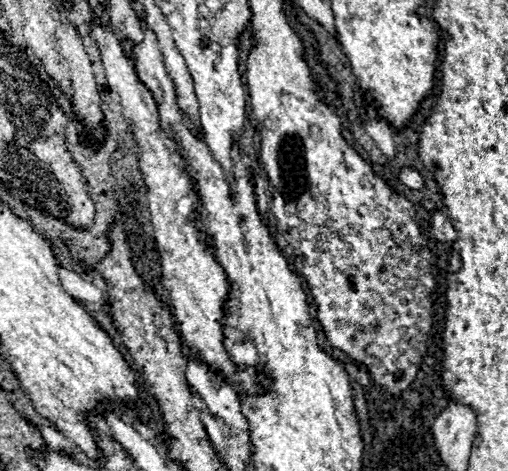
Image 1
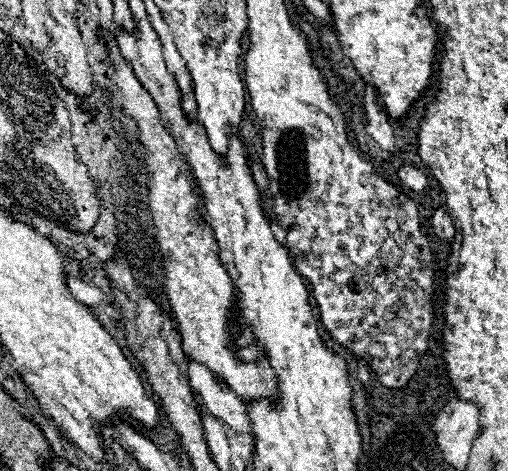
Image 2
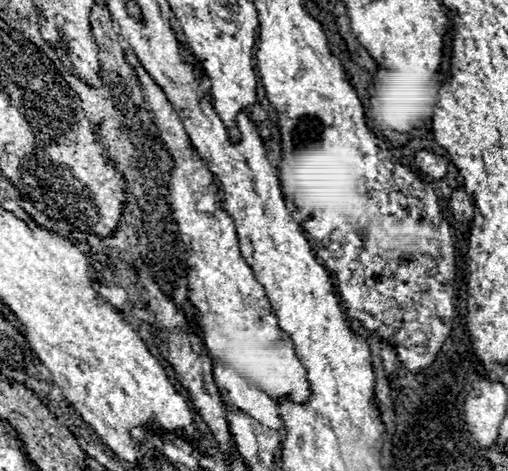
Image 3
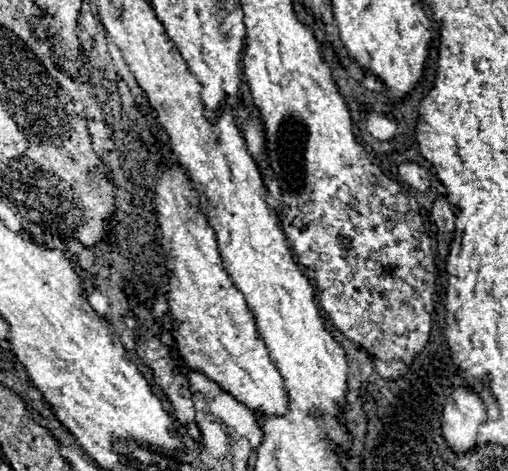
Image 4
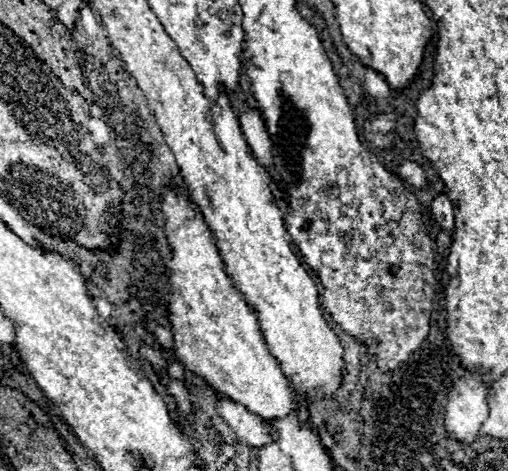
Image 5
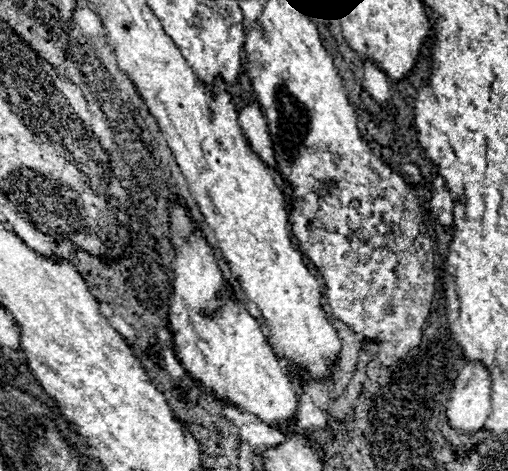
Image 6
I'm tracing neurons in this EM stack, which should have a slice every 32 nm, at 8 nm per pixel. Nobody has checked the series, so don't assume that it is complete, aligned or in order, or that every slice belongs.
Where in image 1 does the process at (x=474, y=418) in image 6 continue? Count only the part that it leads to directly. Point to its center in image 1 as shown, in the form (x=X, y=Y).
(x=454, y=431)

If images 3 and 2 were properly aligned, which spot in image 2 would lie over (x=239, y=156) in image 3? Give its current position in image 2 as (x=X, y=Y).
(x=222, y=163)

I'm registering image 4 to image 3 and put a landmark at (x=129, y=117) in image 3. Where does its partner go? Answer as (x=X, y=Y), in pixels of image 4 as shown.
(x=114, y=120)

